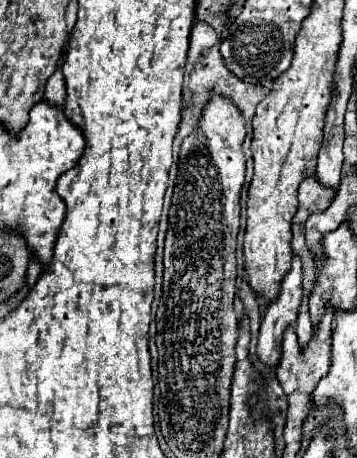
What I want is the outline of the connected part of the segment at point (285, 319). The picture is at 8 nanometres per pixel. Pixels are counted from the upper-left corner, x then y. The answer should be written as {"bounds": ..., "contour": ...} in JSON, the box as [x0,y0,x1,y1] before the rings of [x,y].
{"bounds":[257,256,303,368],"contour":[[[295,256],[291,270],[287,272],[285,280],[281,282],[279,298],[265,308],[265,316],[261,320],[257,356],[269,368],[275,368],[281,360],[283,330],[287,326],[295,324],[295,320],[297,320],[297,312],[299,312],[301,298],[303,298],[301,280],[303,280],[301,260]]]}

